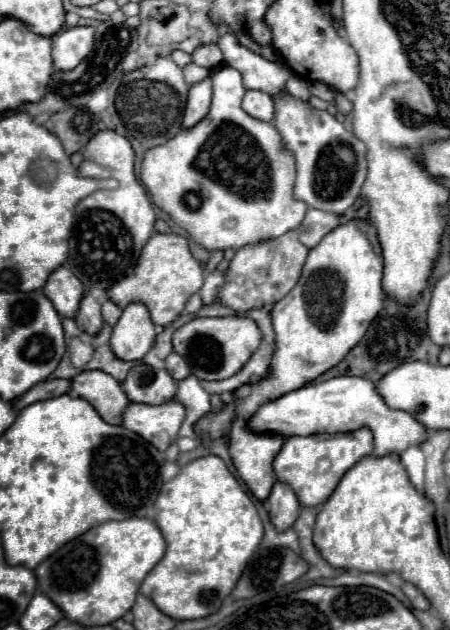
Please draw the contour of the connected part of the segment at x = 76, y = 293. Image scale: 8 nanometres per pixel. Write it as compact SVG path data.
M58 267L42 289L44 295L54 303L54 309L62 317L74 317L80 309L80 299L84 295L84 285L68 267Z

